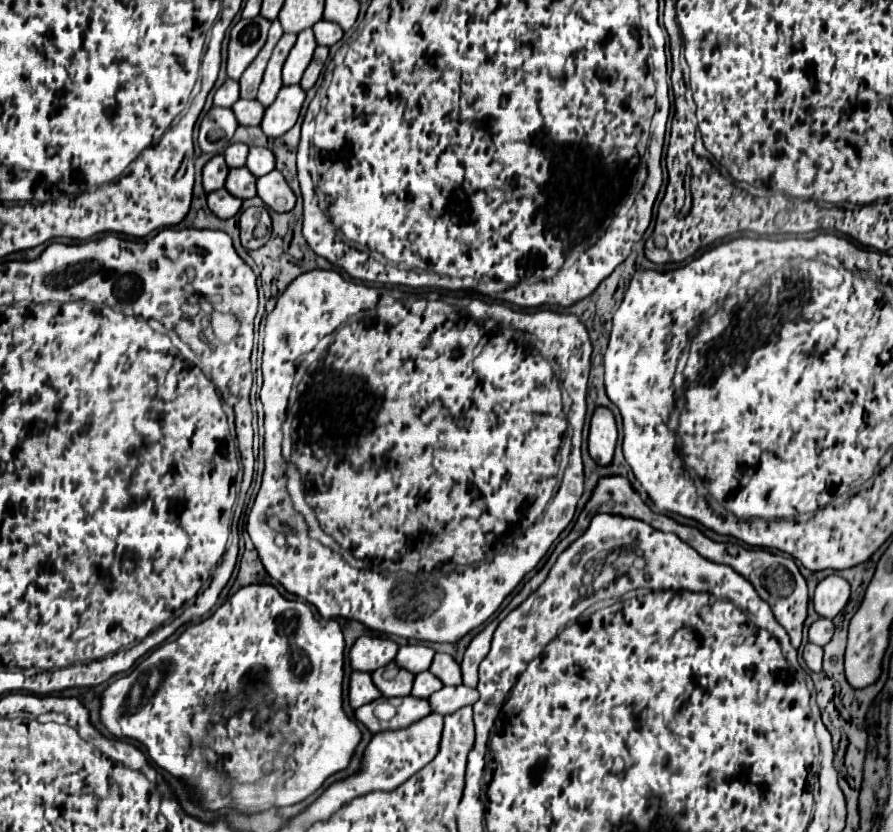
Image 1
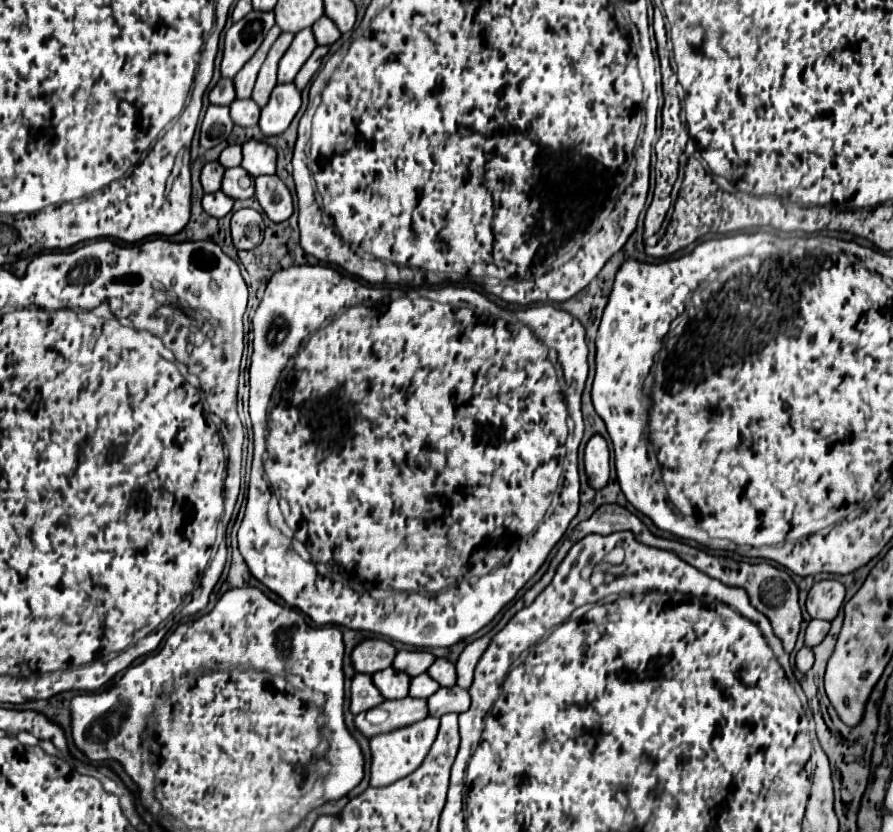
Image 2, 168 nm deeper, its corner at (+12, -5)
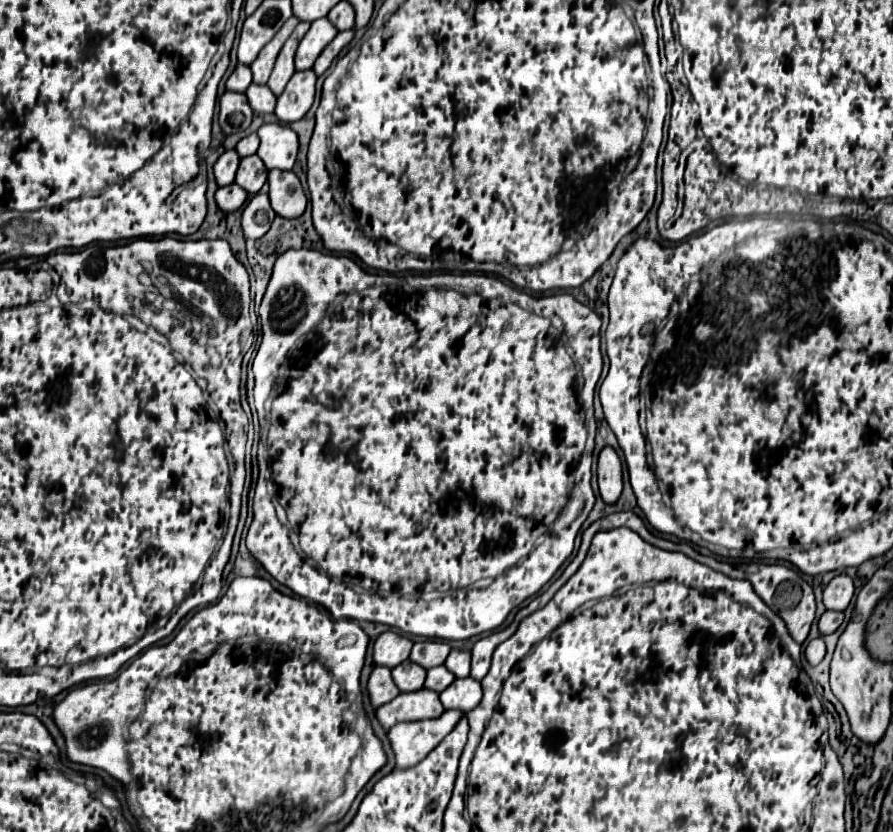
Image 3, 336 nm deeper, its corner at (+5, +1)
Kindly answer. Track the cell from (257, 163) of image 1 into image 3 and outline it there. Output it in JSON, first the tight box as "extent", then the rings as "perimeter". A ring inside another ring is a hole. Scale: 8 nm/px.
{"extent":[257,123,297,169],"perimeter":[[[267,123],[257,131],[261,143],[257,155],[267,169],[291,169],[297,157],[297,133],[281,123]]]}

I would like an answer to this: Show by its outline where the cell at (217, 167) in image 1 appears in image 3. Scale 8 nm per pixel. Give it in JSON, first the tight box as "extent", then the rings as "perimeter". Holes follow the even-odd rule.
{"extent":[213,151,239,187],"perimeter":[[[225,151],[225,153],[215,161],[213,173],[215,173],[215,179],[217,179],[217,185],[219,185],[219,187],[225,187],[225,185],[231,185],[231,183],[233,183],[237,165],[239,165],[239,155],[237,155],[235,151]]]}

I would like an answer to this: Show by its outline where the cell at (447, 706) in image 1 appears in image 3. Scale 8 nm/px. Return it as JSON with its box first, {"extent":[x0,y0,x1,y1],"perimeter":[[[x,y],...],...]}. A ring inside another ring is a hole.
{"extent":[439,677,481,713],"perimeter":[[[471,677],[455,679],[445,691],[439,693],[445,709],[459,709],[463,713],[475,709],[481,701],[481,695],[481,683]]]}

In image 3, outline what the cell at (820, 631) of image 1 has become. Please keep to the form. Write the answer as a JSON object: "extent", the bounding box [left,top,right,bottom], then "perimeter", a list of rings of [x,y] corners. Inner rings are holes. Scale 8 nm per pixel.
{"extent":[819,611,843,635],"perimeter":[[[825,611],[823,615],[821,615],[821,619],[819,619],[819,631],[821,631],[821,635],[829,635],[829,633],[833,633],[839,625],[843,623],[843,613],[839,613],[839,611]]]}

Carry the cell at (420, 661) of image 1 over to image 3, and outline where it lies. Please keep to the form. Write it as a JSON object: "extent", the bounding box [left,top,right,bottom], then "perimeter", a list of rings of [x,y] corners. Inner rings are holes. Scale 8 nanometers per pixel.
{"extent":[411,641,451,669],"perimeter":[[[421,641],[415,643],[411,649],[411,661],[419,663],[423,669],[431,669],[437,665],[443,665],[451,647],[443,641]]]}

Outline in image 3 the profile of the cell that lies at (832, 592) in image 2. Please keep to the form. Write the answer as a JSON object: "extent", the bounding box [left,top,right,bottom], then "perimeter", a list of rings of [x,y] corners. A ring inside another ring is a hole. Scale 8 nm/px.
{"extent":[823,573,853,611],"perimeter":[[[845,573],[833,577],[823,589],[823,605],[829,611],[845,611],[853,597],[853,579]]]}

